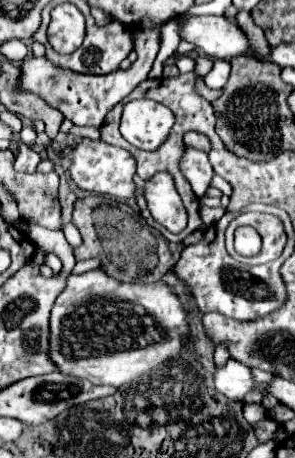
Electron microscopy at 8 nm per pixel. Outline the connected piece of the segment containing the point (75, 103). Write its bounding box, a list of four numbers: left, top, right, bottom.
[18,22,162,126]

